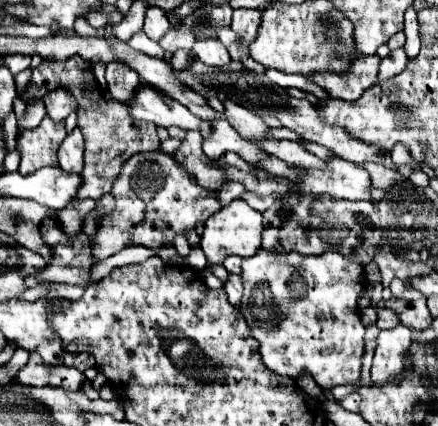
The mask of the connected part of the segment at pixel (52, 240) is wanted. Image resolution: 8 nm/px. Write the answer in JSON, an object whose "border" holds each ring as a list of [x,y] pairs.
{"border":[[[44,220],[40,230],[44,234],[44,242],[54,250],[54,260],[48,262],[46,270],[42,270],[40,274],[28,276],[26,286],[32,288],[38,282],[46,282],[46,280],[60,284],[90,286],[92,284],[90,270],[96,264],[90,236],[82,234],[78,238],[70,238],[52,220]]]}

